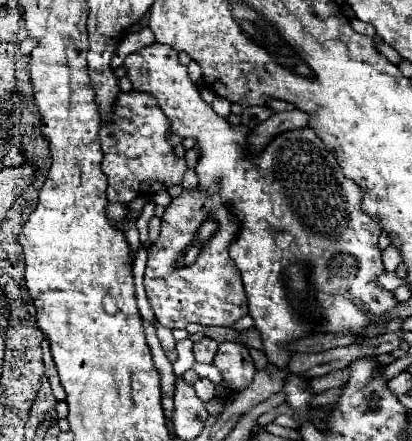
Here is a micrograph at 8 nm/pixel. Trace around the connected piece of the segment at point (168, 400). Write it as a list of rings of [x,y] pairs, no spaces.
[[[144,323],[144,329],[146,329],[146,339],[148,339],[148,345],[152,349],[152,355],[154,355],[154,363],[156,363],[156,369],[160,373],[160,385],[162,385],[162,407],[164,407],[164,413],[168,417],[172,417],[172,389],[174,389],[174,371],[172,371],[172,363],[168,363],[164,351],[162,351],[162,345],[160,345],[160,339],[156,335],[156,329],[148,323]]]

